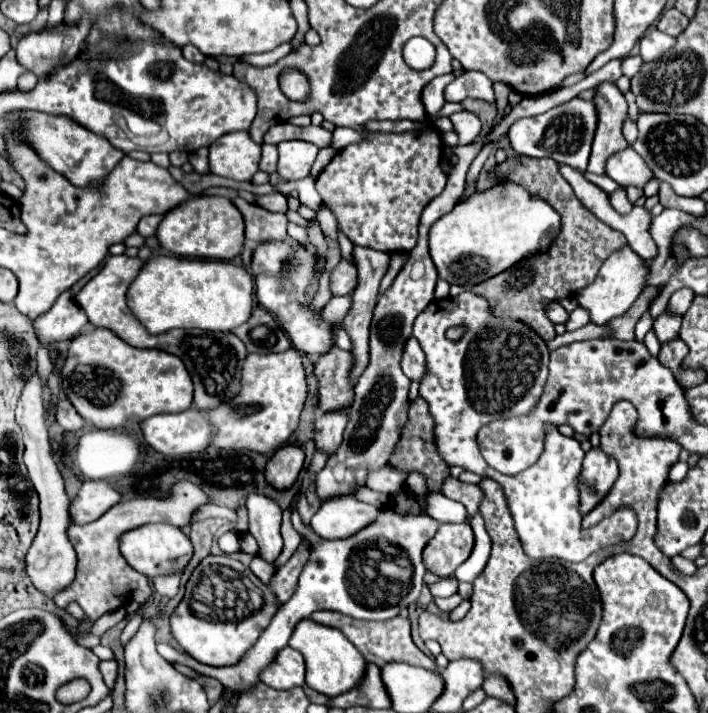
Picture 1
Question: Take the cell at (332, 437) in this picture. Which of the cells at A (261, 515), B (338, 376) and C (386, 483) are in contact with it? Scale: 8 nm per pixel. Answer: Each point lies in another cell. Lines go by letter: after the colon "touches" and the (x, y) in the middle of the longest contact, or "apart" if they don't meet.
A: apart
B: touches (331, 411)
C: apart

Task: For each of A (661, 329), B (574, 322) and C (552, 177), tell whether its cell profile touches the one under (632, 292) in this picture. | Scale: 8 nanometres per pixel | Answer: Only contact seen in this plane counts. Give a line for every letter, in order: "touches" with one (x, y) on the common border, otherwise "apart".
A: apart
B: touches (586, 312)
C: touches (599, 269)

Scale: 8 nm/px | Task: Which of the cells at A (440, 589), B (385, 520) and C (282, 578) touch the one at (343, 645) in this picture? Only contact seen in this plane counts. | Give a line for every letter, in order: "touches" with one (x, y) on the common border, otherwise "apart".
A: apart
B: touches (294, 627)
C: apart

